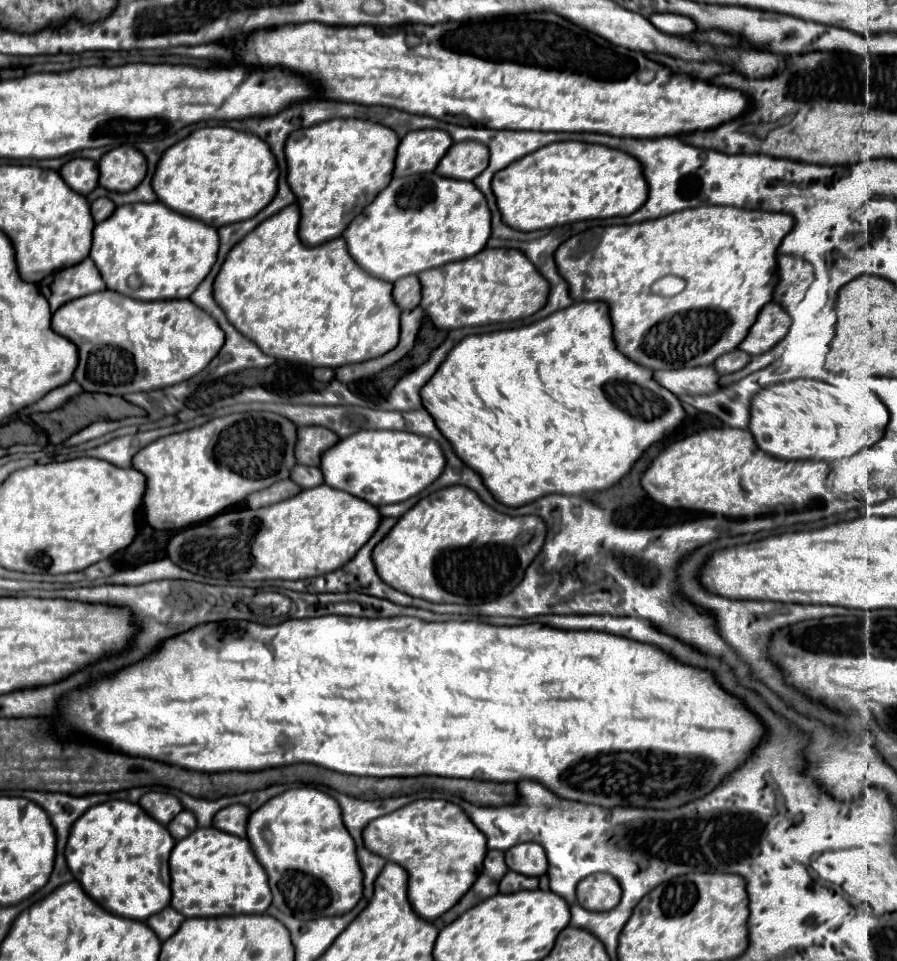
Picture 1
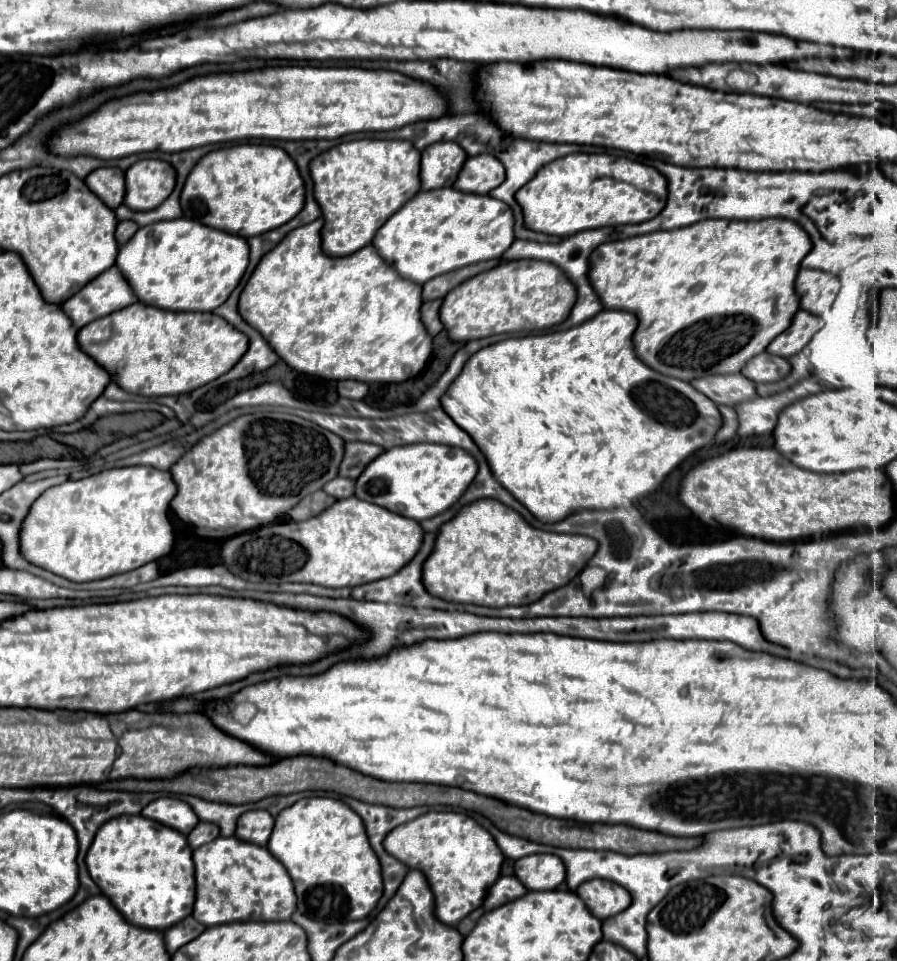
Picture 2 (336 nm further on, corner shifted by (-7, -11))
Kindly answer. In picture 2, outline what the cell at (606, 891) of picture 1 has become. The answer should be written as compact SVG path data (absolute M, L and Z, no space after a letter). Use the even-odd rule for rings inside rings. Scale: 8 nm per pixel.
M590 879L582 883L576 889L576 893L598 919L608 919L612 915L618 915L632 903L630 893L622 885L606 879Z

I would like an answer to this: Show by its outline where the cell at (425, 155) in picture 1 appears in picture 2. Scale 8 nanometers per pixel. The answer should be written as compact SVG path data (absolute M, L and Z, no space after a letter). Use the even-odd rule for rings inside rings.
M442 141L426 147L422 151L422 189L440 189L440 187L452 187L464 161L466 151L458 147L454 141Z

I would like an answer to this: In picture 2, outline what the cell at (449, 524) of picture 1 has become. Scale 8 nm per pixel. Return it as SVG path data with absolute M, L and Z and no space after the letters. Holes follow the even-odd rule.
M482 499L462 511L448 523L440 527L434 555L426 561L422 581L432 595L456 603L474 603L486 607L502 605L530 605L544 597L546 593L568 585L594 557L598 551L598 541L582 535L562 535L536 529L524 521L520 513L498 503L496 499Z

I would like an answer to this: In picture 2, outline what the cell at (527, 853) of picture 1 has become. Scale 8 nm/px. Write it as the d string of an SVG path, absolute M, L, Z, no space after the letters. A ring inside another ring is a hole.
M550 853L522 857L516 861L514 871L516 871L516 877L530 891L556 889L566 879L566 867L562 859Z

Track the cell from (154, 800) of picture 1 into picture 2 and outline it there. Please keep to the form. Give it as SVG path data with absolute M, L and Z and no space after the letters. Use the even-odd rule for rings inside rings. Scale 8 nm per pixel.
M160 797L152 803L148 803L142 809L142 815L180 831L182 835L188 835L194 829L194 825L198 823L198 817L194 815L192 807L174 797Z

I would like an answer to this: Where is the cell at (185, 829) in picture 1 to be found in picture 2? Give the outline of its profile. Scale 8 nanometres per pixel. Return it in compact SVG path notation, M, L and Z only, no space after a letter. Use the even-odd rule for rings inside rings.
M200 821L200 823L194 827L194 831L190 831L190 835L188 835L188 843L190 843L190 847L192 847L192 849L198 849L200 845L214 841L218 835L220 835L218 825Z

